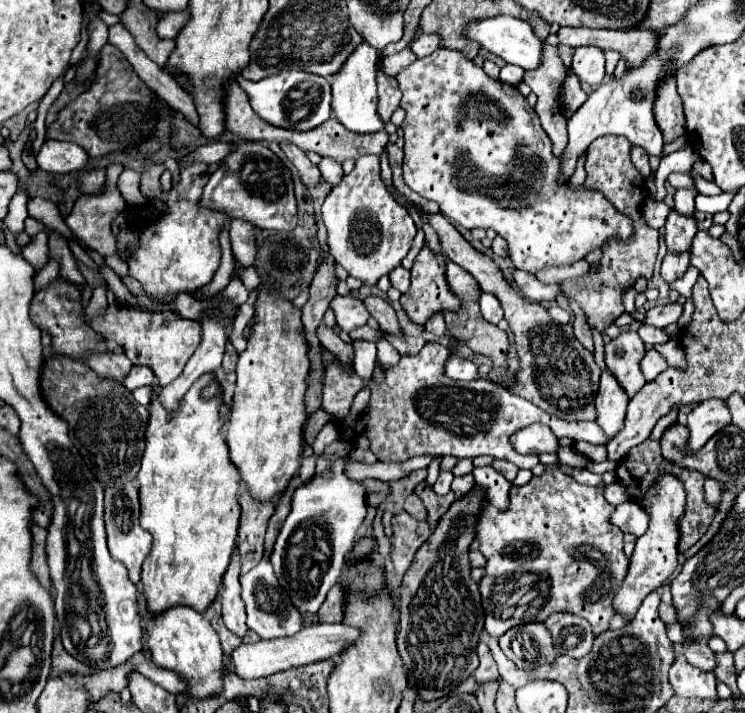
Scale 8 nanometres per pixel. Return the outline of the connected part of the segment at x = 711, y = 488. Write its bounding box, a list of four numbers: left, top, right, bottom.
[705,479,725,505]

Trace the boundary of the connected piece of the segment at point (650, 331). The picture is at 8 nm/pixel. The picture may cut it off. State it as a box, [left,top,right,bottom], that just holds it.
[637,325,671,345]

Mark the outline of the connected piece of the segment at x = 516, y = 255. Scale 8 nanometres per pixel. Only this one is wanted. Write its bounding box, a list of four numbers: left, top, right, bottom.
[395,47,633,273]

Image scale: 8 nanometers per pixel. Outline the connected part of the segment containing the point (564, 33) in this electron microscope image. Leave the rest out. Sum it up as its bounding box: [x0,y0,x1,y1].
[559,27,657,67]

